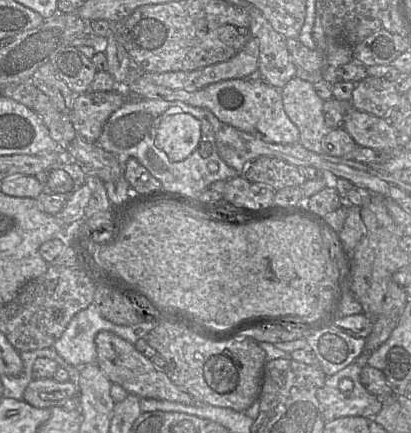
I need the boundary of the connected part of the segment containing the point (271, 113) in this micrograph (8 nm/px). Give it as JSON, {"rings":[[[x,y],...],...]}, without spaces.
{"rings":[[[130,69],[130,77],[124,86],[117,88],[124,88],[127,92],[135,95],[136,98],[144,98],[151,100],[167,100],[167,101],[181,101],[188,105],[200,107],[209,110],[223,125],[232,126],[240,131],[253,135],[262,141],[274,144],[296,144],[300,143],[300,132],[298,127],[287,116],[284,106],[282,95],[279,89],[269,85],[261,78],[243,78],[231,79],[218,83],[210,84],[195,92],[187,92],[179,89],[170,89],[161,85],[157,85],[142,76],[140,70]]]}

